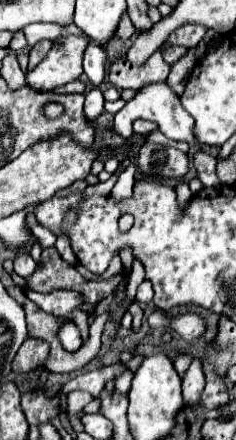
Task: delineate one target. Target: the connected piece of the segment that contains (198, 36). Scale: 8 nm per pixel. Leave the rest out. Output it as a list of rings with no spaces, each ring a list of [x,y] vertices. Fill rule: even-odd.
[[[182,24],[178,26],[166,40],[166,44],[170,46],[186,46],[186,48],[194,48],[198,46],[198,42],[204,38],[206,34],[206,26],[200,24]]]

